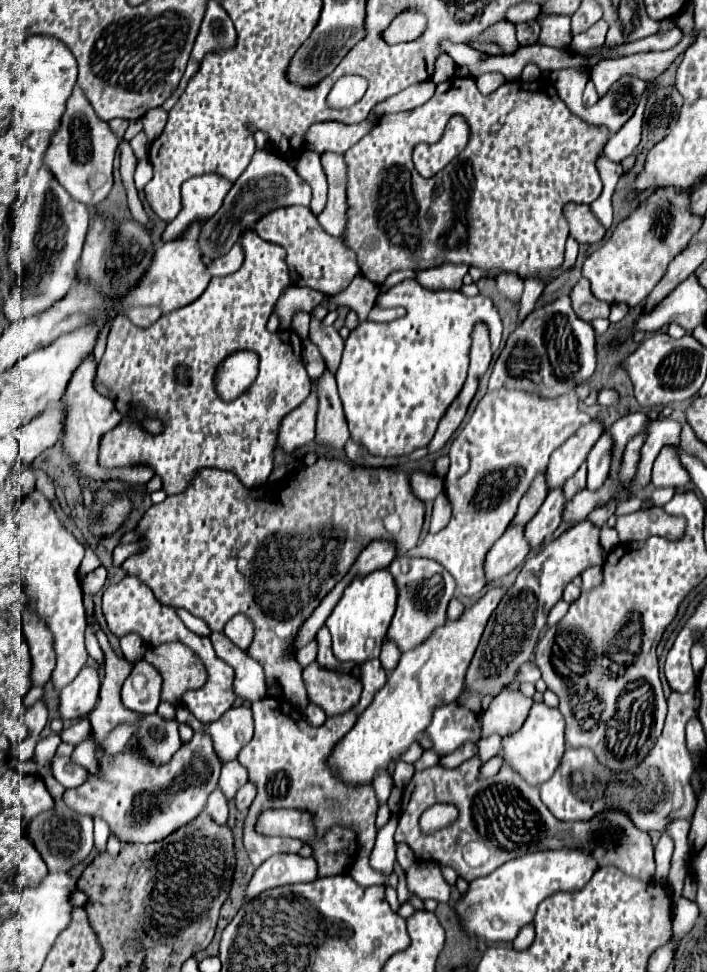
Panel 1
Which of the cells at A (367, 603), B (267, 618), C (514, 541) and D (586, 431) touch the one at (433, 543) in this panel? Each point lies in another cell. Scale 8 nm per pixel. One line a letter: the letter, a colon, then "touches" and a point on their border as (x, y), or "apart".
A: apart
B: touches (410, 549)
C: touches (489, 550)
D: touches (563, 443)

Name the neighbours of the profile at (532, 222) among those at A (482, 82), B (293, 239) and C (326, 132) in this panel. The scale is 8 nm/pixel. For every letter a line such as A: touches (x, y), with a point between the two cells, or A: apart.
A: touches (488, 93)
B: touches (354, 250)
C: touches (361, 138)

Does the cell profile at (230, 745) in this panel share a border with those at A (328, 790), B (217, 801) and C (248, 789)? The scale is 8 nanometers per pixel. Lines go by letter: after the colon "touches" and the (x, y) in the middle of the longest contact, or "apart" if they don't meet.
A: touches (253, 730)
B: apart
C: apart

